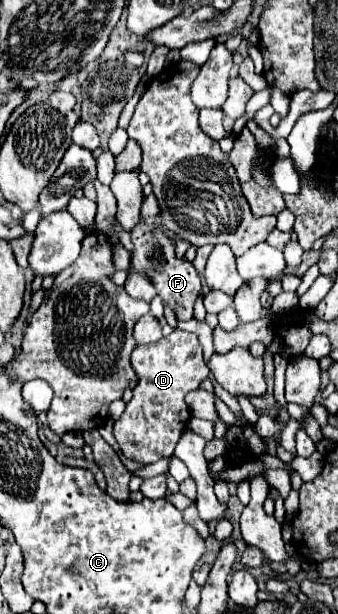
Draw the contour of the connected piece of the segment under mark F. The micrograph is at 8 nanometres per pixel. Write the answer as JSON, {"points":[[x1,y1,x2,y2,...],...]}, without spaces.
{"points":[[142,220,140,224,136,224,132,228,130,234,132,234,134,250,132,250,132,260,130,260,128,272,146,276,152,282,152,286,156,288,156,294,162,298,162,302,174,310,178,320,182,320,182,322,192,320,194,302,200,296,200,288,202,288,202,280,200,280,196,268,192,266,192,262,176,256,174,240,166,234,166,230,160,224,148,224]]}

